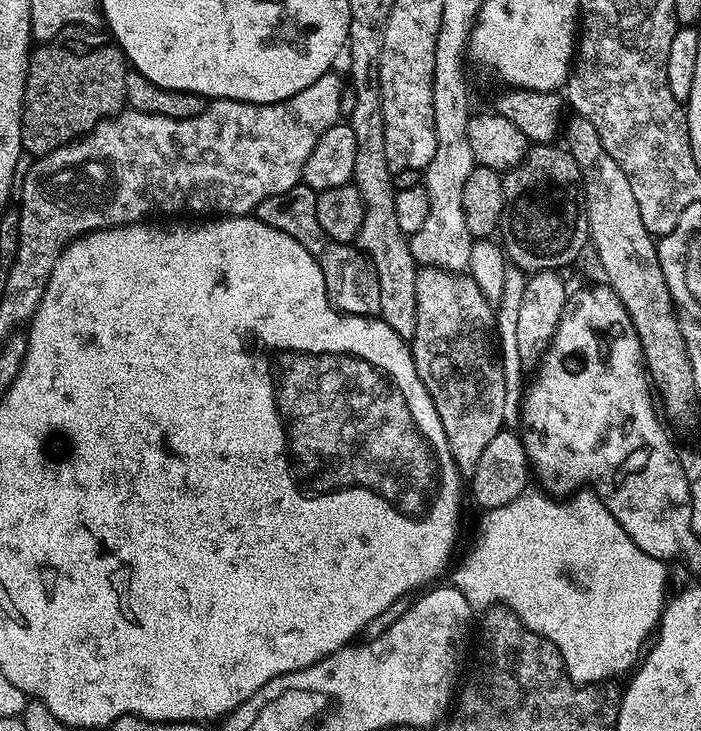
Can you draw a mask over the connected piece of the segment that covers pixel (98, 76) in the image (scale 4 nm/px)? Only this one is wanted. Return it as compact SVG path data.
M73 26L65 28L63 32L59 32L52 40L45 40L39 46L31 49L28 58L28 77L26 78L26 86L24 87L24 112L20 115L20 147L27 155L29 152L29 157L39 158L50 154L54 150L61 148L62 145L68 144L72 140L78 140L90 130L94 130L94 126L98 126L101 120L115 116L117 112L125 111L126 74L130 71L130 65L124 58L124 51L116 45L111 35L105 34L103 31L101 31L102 33L96 31L100 30L92 26Z

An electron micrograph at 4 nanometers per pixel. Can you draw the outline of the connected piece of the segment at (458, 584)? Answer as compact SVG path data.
M526 490L518 498L514 498L514 502L510 502L506 506L489 508L483 513L484 517L480 520L480 533L476 536L476 545L469 550L464 561L457 566L451 583L464 595L466 602L474 610L487 610L498 603L503 604L512 612L518 614L518 618L527 628L534 630L539 636L545 636L550 642L554 642L554 646L558 646L558 650L564 659L564 669L568 671L568 677L575 684L581 686L600 684L610 676L616 676L628 671L628 673L631 673L641 659L642 651L640 652L640 647L643 646L644 639L648 635L651 637L657 631L660 623L660 613L664 611L666 605L664 586L668 582L668 572L664 569L667 568L665 561L638 550L638 546L634 546L634 542L628 537L626 530L622 530L622 526L618 526L614 514L610 514L610 510L606 510L606 506L596 497L595 492L581 490L571 498L559 500L545 494L543 491L532 491Z

